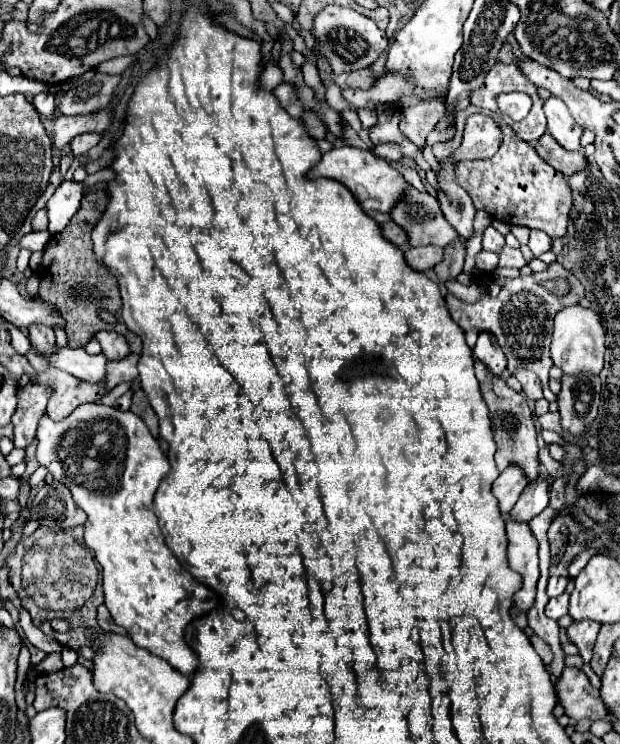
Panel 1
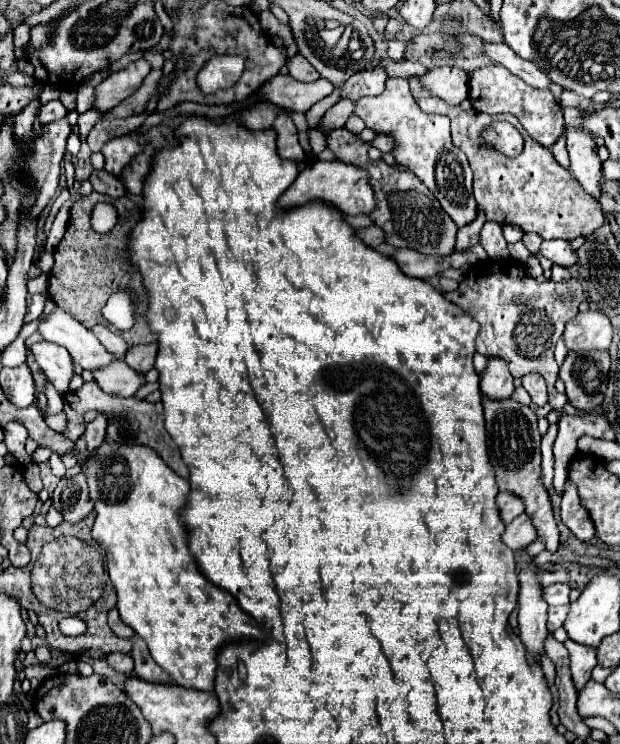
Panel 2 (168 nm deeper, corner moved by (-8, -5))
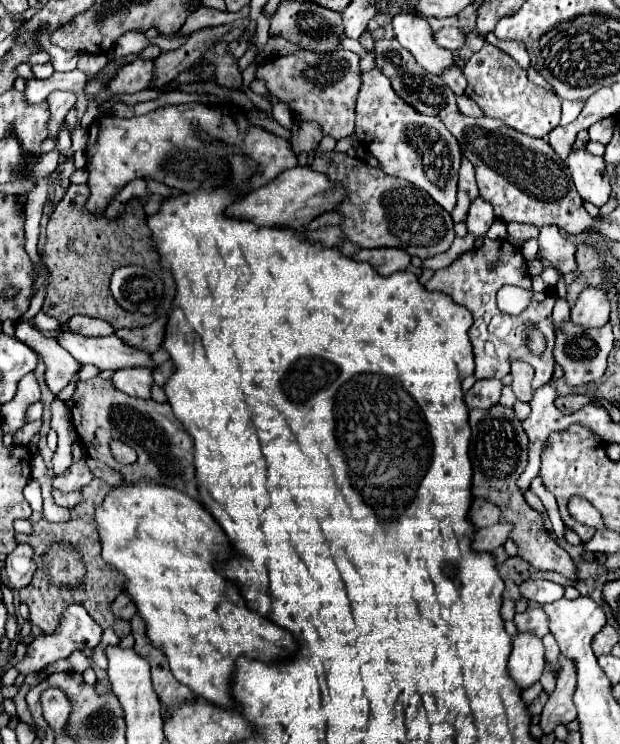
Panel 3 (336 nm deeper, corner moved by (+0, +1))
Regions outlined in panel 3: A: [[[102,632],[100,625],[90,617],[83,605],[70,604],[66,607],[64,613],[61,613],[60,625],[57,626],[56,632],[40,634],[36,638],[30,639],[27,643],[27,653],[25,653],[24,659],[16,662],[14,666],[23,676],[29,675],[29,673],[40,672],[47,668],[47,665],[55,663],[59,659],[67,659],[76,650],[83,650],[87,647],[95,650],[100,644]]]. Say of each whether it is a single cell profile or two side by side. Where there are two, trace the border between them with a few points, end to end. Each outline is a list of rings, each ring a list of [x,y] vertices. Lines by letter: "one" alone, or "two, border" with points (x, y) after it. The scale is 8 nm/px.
A: one

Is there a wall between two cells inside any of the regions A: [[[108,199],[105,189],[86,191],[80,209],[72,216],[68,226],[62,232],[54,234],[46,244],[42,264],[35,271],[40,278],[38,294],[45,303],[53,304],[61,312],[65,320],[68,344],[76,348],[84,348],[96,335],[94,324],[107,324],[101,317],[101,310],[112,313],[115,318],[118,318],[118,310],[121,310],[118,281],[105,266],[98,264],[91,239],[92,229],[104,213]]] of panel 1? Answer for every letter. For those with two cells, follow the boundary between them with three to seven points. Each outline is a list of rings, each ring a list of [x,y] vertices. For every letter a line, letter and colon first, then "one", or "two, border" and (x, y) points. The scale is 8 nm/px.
A: one

